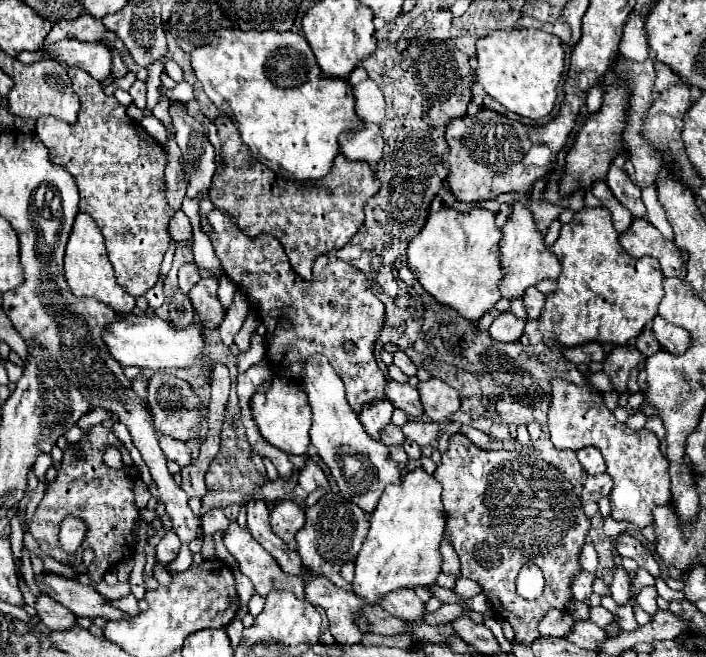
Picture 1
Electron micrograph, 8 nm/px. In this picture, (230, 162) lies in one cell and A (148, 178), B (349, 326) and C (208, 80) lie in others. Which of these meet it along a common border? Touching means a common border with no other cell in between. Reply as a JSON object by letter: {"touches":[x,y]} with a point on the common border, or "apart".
{"A":"apart","B":{"touches":[278,242]},"C":{"touches":[258,159]}}

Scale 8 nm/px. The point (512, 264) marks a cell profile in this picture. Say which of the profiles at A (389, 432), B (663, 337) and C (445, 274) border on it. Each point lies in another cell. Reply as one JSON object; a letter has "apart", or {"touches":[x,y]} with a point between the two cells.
{"A":"apart","B":"apart","C":{"touches":[499,264]}}

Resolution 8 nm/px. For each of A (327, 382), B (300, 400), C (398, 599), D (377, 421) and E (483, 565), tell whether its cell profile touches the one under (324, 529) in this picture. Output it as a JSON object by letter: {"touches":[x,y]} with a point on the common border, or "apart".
{"A":{"touches":[353,503]},"B":"apart","C":"apart","D":"apart","E":"apart"}

